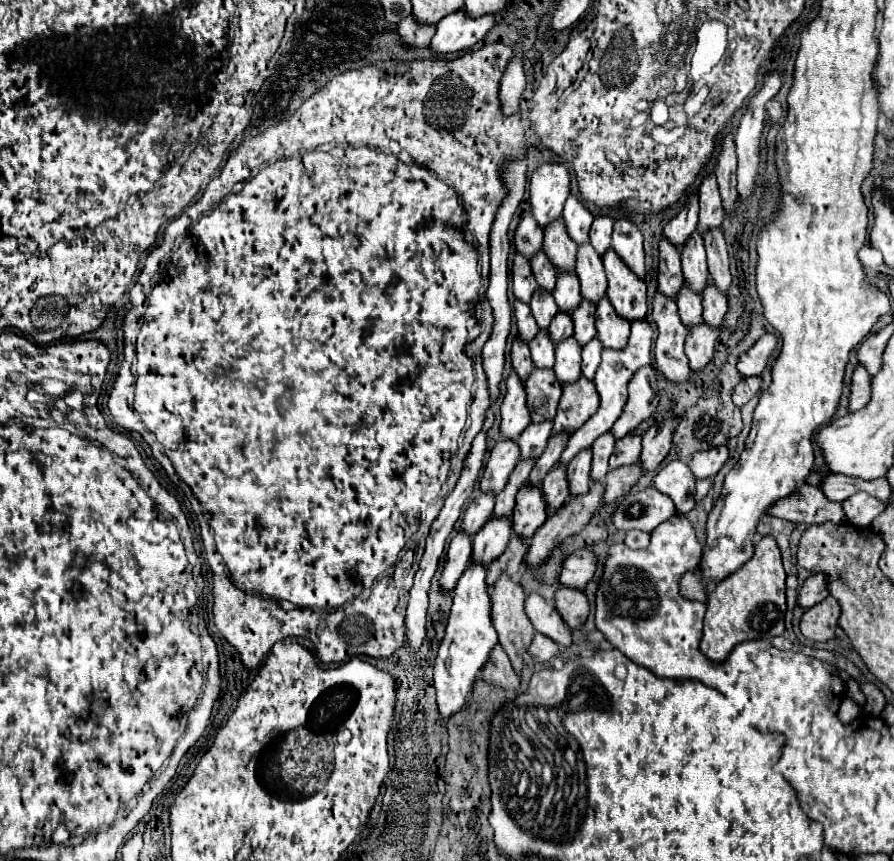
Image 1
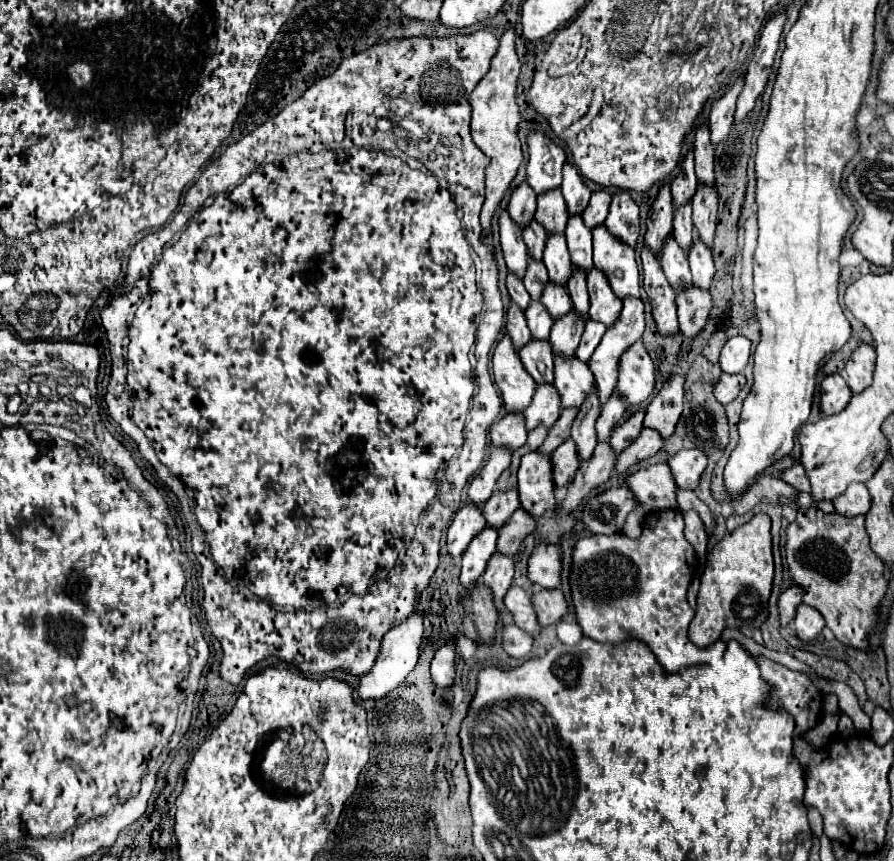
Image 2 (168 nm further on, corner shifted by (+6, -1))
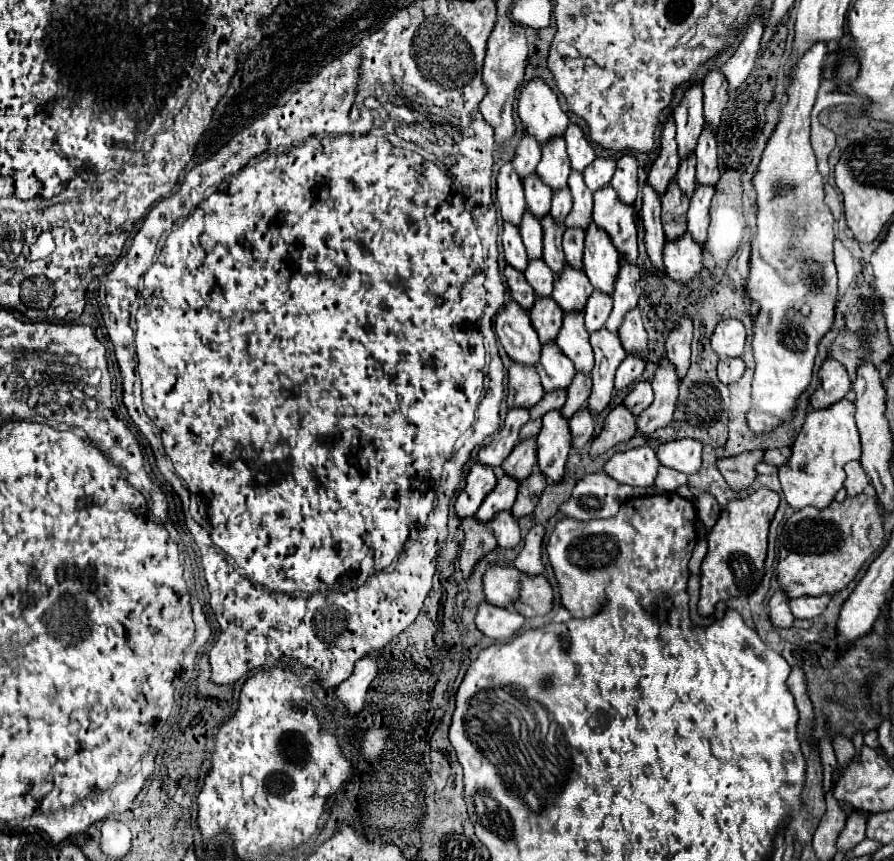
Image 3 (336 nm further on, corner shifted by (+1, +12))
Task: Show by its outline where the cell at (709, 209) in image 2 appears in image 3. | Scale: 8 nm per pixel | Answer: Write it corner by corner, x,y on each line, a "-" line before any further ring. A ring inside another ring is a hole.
703,129
695,149
695,157
697,157
697,183
717,187
721,179
717,169
717,143
715,135
709,129

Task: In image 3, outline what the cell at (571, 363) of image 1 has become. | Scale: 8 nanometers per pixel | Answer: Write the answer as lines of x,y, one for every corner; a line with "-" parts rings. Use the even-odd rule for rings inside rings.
567,265
567,273
563,273
563,277
557,277
555,293
551,297
553,301
557,301
563,313
581,313
593,291
595,289
587,281
587,275
583,271
575,271

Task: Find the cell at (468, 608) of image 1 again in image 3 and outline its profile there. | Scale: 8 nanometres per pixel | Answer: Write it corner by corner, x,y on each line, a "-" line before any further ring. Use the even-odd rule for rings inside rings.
499,477
497,487
485,497
475,519
479,523
491,523
497,513
511,511
513,503
515,503
515,493
517,493
515,481
511,481
511,477

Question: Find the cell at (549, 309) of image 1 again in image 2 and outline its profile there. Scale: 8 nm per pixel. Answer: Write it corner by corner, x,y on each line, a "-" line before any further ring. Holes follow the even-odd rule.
530,258
530,266
526,268
524,274
524,286
530,294
530,298
540,300
542,296
542,288
546,286
546,266
542,266
542,262
534,262
534,258

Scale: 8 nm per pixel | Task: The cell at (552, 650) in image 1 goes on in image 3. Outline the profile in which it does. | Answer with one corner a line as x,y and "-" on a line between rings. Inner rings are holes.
481,603
475,623
483,635
495,641
507,641
523,627
525,617
517,611
495,607
491,603

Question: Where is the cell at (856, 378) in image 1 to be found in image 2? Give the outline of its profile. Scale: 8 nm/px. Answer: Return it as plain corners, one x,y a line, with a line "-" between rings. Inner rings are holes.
830,374
820,382
820,412
824,416
842,412
850,398
852,392
840,374

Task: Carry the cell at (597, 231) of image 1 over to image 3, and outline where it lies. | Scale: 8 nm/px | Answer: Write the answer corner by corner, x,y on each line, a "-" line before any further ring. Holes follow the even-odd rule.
597,159
591,163
591,169
587,169
587,173
583,173
583,177
591,191
599,191
599,189
611,185
613,173
615,173
613,159

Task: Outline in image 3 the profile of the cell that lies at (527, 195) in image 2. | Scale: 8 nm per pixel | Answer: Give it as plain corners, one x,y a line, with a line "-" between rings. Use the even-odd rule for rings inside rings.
523,133
523,139
521,139
519,149
517,149
517,155
515,155
515,159
513,159
513,169
515,169
515,173
517,173
521,179
525,179
525,177
529,177
529,175
535,173
539,161
541,161
541,149
539,149
537,141
531,141
531,137
527,137
527,135

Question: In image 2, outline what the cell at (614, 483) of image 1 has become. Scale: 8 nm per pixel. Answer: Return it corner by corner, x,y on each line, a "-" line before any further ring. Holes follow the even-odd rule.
642,428
642,434
626,450
622,450
622,454
618,456
616,472
626,472
632,464
654,456
662,448
662,444
664,444
664,440
658,434
658,430

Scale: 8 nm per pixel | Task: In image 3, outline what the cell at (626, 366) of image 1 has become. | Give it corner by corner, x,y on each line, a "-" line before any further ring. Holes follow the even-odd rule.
621,261
621,271
619,271
619,277
615,283
615,293
613,293
613,311
605,323
607,331
611,331
611,333
619,331
625,313
629,313
631,309
637,307
639,295
641,295
639,267
623,265
623,261

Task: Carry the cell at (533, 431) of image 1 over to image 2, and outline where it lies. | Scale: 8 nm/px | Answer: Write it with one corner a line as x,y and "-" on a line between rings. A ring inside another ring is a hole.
542,382
542,386
536,386
534,398
530,406
524,410
526,416
526,428
532,430
536,426
546,426
552,428
552,424
560,416
560,398
558,390
554,390
552,384

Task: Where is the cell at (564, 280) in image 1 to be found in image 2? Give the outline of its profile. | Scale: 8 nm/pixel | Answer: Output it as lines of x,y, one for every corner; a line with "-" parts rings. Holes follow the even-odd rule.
548,234
542,262
546,264
552,282
558,282
558,284
568,282
570,254
566,250
566,236
564,234

